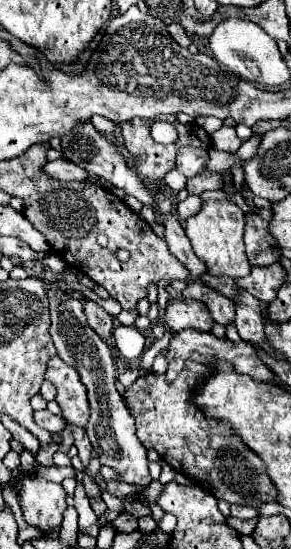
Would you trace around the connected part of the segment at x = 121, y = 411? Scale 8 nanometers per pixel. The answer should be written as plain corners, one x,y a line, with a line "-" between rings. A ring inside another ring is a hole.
49,281
47,283
47,295
49,295
49,313
51,313
51,327
49,327
49,333
51,333
51,339
55,343
55,349
57,349
57,355
71,367
77,369
83,385
87,387
87,397
89,397
89,409
91,409
91,417
89,417
89,423
85,427
89,439
91,439
91,445
99,457
99,461
103,465
109,465
113,467
119,475
121,475
121,481
127,481
127,483
139,483
143,487
149,485
151,477
149,477
149,469
147,469
147,449
141,445
141,441
137,439
135,435
135,419
131,417
131,413
127,411
117,387
115,387
115,365
113,365
113,357
111,357
111,351
107,347
107,343
103,339
99,339
99,335
95,335
95,331
87,325
87,319
83,315
83,305
81,301
77,299
75,293
65,293
63,291
63,285
61,281

